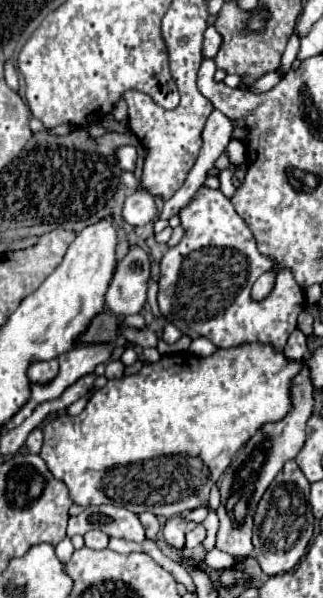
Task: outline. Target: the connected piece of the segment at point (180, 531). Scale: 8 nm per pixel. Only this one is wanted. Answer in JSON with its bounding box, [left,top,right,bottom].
[163,516,185,550]

